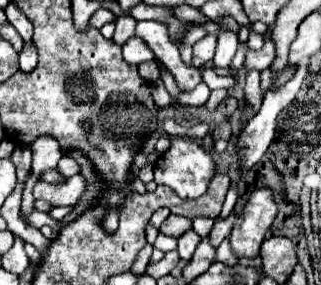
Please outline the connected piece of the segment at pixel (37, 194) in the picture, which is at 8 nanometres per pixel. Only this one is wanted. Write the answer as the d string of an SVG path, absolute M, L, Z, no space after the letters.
M73 175L67 179L67 183L61 185L47 185L47 183L37 183L33 189L33 196L36 200L43 199L53 203L54 207L75 205L83 193L85 193L85 179L83 175Z

